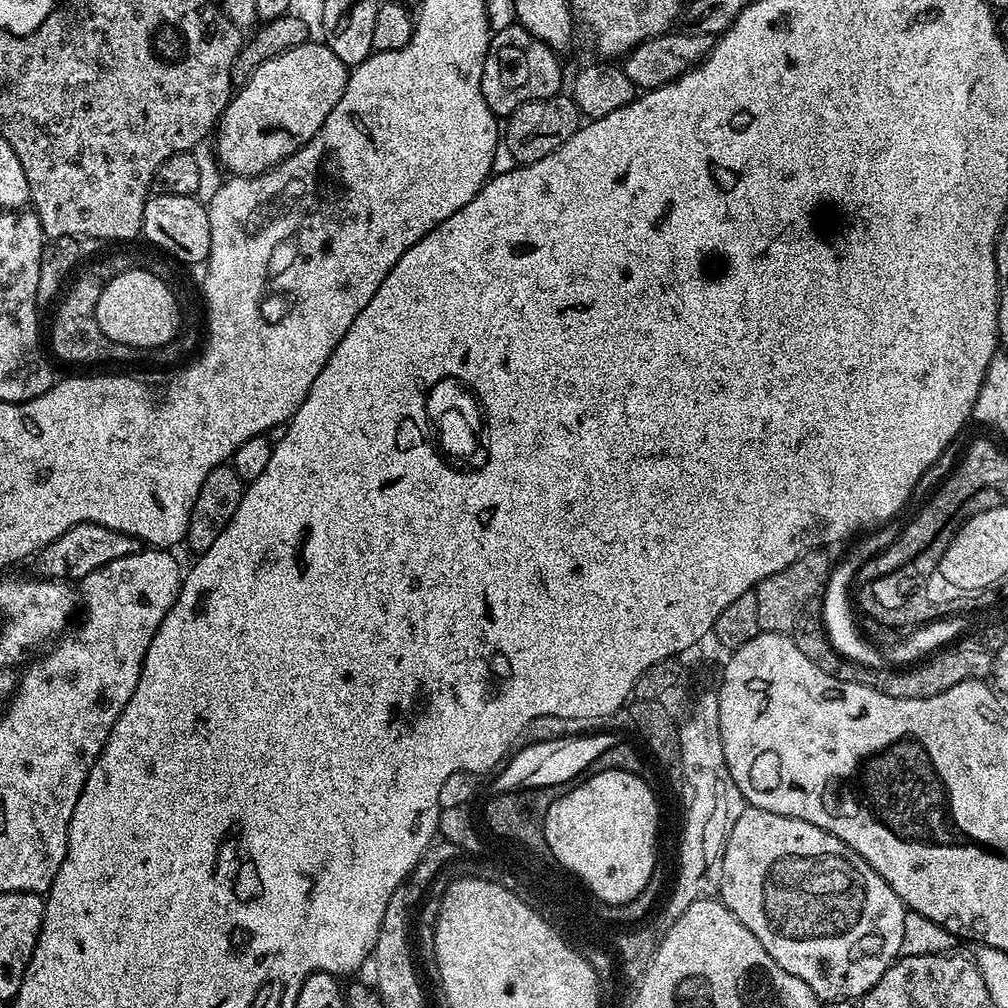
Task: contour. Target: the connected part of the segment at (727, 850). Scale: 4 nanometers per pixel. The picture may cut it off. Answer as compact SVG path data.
M745 807L724 847L718 898L766 946L766 954L782 970L802 978L822 1002L863 998L901 955L906 909L898 894L854 849L798 818Z

